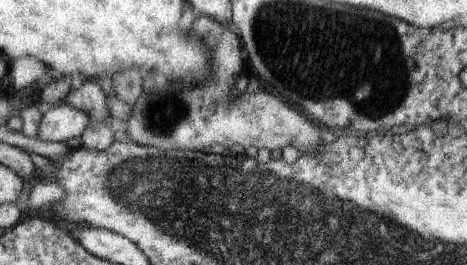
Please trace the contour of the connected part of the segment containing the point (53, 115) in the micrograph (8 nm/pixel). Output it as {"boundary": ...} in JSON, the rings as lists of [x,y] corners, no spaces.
{"boundary":[[[62,102],[42,116],[37,137],[43,142],[66,142],[80,137],[89,121],[87,113]]]}

